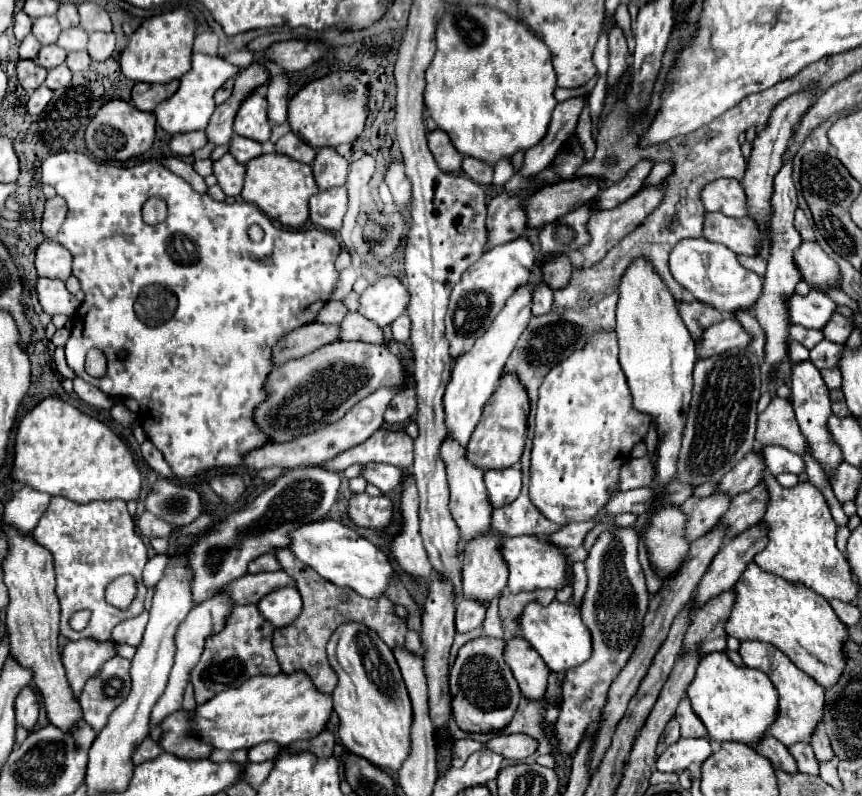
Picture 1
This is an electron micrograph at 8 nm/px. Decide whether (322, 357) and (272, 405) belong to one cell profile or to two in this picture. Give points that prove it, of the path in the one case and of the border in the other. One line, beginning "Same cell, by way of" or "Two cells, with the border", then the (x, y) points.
Same cell, by way of (272, 404)

